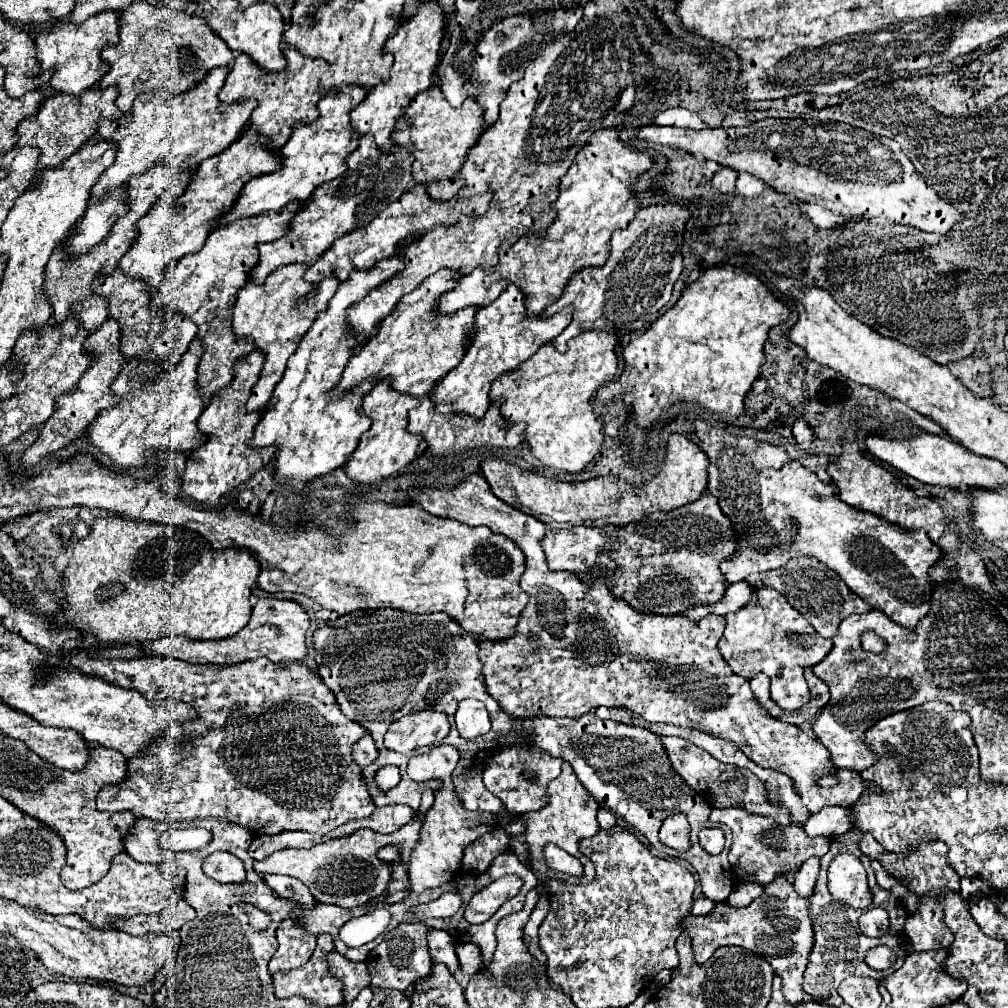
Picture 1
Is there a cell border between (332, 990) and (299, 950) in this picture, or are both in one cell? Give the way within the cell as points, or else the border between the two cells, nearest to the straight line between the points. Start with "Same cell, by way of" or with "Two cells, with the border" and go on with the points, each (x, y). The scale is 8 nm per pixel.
Two cells, with the border (273, 974), (276, 971), (295, 969), (306, 964), (316, 950), (317, 936)

